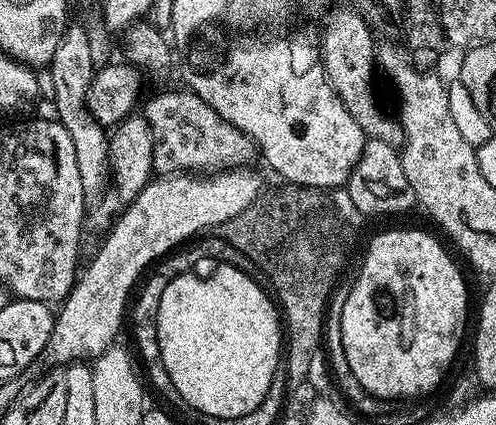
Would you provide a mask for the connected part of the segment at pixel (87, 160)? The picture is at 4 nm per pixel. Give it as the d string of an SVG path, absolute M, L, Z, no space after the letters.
M71 23L62 36L60 46L56 46L56 54L50 59L48 69L52 74L56 88L53 107L58 108L57 119L72 134L72 146L76 146L76 163L80 165L80 182L84 182L84 194L87 205L94 203L111 187L110 179L110 142L107 129L95 122L92 114L86 109L88 90L92 86L92 78L96 67L92 62L91 49L88 46L88 34L81 23Z

